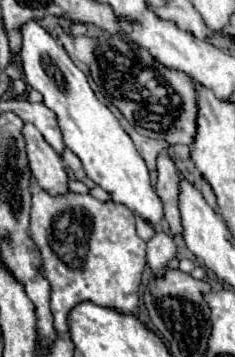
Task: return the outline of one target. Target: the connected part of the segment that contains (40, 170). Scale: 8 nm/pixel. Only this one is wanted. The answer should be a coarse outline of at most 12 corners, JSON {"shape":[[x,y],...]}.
{"shape":[[25,124],[27,158],[39,188],[69,192],[61,156],[33,124]]}

